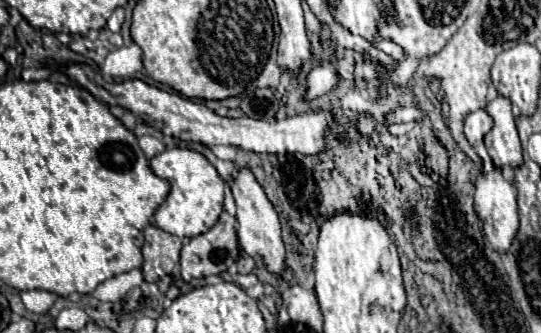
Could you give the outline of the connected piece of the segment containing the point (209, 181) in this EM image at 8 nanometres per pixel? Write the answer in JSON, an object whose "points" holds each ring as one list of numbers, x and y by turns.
{"points":[[166,149,154,159,150,159,152,171,170,183,170,193,166,201,156,209,156,225,178,237,196,237,206,233,224,211,224,181,214,169,214,165,198,151,192,149]]}

